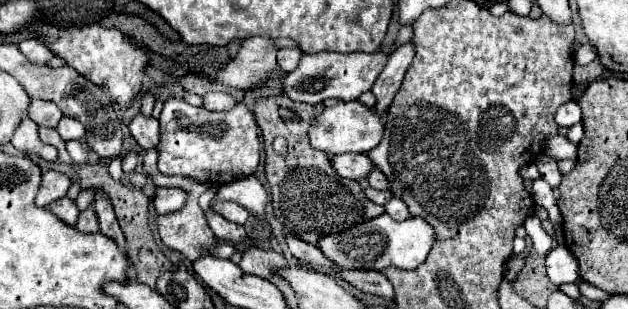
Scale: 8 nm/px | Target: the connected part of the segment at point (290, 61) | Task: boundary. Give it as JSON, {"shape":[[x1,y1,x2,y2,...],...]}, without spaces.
{"shape":[[280,49,278,51,278,67,282,71,294,71,298,67,300,57,302,57,302,51,298,51,298,49]]}

